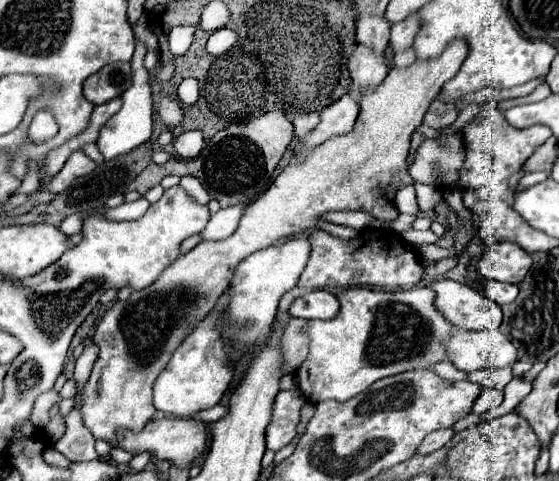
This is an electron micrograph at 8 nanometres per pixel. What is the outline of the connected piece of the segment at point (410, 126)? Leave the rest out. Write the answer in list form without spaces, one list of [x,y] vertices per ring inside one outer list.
[[[457,40],[457,44],[449,44],[449,48],[437,58],[437,60],[415,60],[411,68],[393,68],[387,78],[383,80],[381,88],[377,92],[367,92],[365,100],[361,100],[361,112],[351,132],[333,136],[321,146],[317,146],[303,164],[299,166],[287,166],[273,184],[245,208],[245,214],[237,226],[237,230],[217,242],[201,242],[191,252],[181,254],[169,268],[161,272],[161,276],[149,286],[139,292],[133,292],[127,302],[115,302],[113,308],[109,308],[99,322],[93,342],[99,346],[99,358],[91,370],[89,380],[85,382],[81,390],[81,414],[83,424],[91,430],[91,434],[97,440],[105,440],[111,444],[111,448],[117,448],[117,432],[119,430],[131,430],[141,432],[143,426],[151,420],[155,414],[155,406],[151,404],[153,396],[153,384],[157,376],[165,370],[167,362],[171,360],[173,352],[179,348],[179,344],[187,338],[187,334],[195,328],[193,322],[201,322],[215,306],[217,298],[229,288],[231,278],[237,270],[237,266],[253,252],[267,248],[291,234],[299,234],[311,226],[317,226],[335,237],[343,240],[352,240],[359,236],[359,232],[343,225],[329,222],[319,222],[317,218],[323,212],[331,210],[361,210],[381,220],[395,220],[395,192],[401,186],[413,184],[409,176],[409,138],[415,132],[415,128],[423,122],[425,112],[429,110],[431,102],[437,98],[439,90],[445,82],[449,82],[461,68],[463,60],[467,56],[465,44]]]

